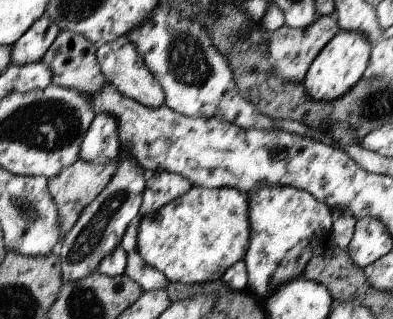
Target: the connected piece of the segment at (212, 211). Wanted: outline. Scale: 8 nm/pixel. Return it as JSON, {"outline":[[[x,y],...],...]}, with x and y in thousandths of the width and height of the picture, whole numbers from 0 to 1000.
{"outline":[[[494,580],[481,602],[473,602],[466,614],[448,621],[440,633],[422,639],[415,652],[407,652],[397,668],[377,674],[374,680],[359,680],[354,734],[349,749],[354,796],[366,809],[366,818],[379,834],[392,834],[399,846],[407,846],[435,887],[466,887],[468,893],[504,893],[514,897],[522,887],[542,884],[565,871],[567,856],[601,821],[621,815],[636,749],[636,696],[634,696],[634,636],[631,608],[618,605],[601,589],[517,589],[514,583]]]}

